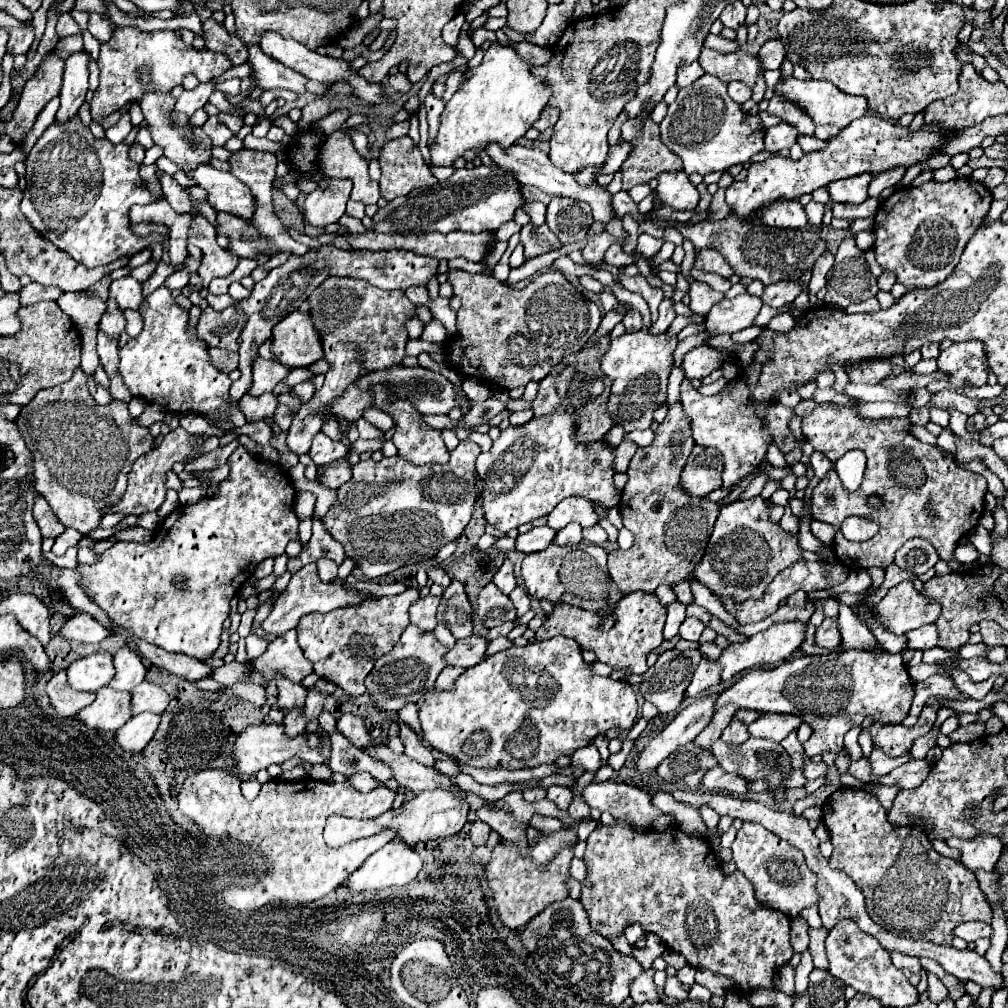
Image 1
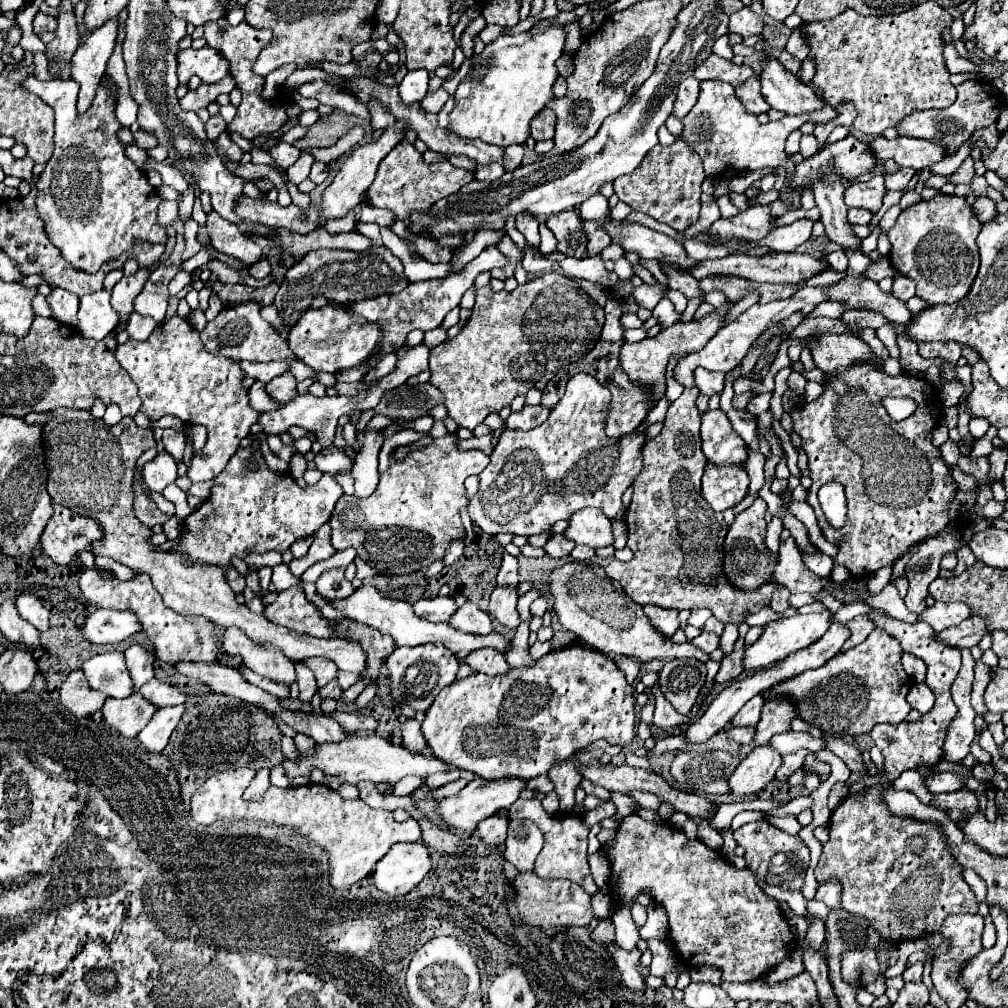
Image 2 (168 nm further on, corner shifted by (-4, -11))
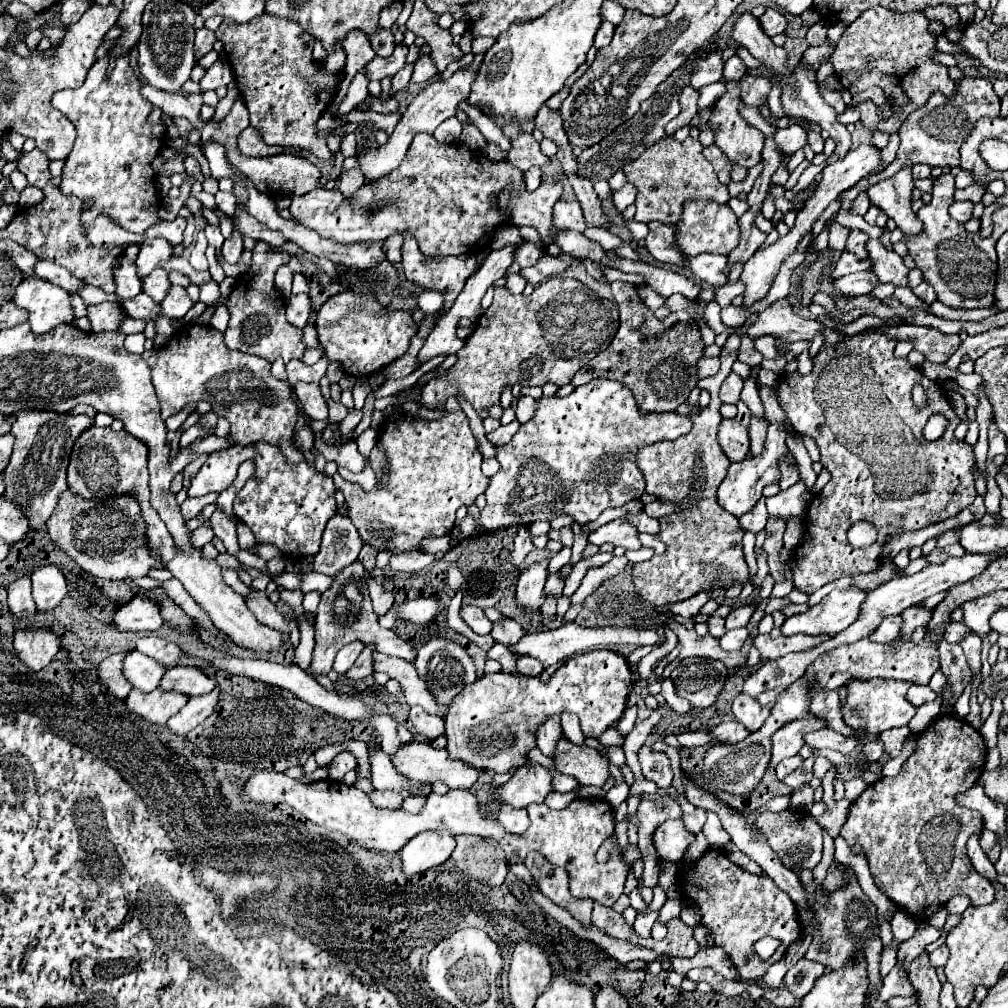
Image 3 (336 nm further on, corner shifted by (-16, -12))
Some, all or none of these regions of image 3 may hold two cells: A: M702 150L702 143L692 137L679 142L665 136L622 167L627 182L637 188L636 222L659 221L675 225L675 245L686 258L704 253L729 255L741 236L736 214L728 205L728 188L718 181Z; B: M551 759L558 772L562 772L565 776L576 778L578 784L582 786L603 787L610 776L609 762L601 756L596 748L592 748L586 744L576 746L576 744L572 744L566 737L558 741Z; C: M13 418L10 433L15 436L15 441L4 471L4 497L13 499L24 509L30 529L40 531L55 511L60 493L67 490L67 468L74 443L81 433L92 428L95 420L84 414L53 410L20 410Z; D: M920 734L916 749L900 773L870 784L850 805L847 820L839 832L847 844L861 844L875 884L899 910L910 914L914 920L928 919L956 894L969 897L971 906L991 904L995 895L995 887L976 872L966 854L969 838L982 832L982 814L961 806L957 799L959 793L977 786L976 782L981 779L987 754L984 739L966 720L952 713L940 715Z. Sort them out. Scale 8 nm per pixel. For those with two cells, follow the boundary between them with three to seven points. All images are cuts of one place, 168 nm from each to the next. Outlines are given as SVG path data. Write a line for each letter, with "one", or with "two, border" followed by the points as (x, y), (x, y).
A: two, border (727, 203), (716, 202), (709, 198), (689, 198), (682, 205), (682, 211), (675, 225)
B: one
C: one
D: one

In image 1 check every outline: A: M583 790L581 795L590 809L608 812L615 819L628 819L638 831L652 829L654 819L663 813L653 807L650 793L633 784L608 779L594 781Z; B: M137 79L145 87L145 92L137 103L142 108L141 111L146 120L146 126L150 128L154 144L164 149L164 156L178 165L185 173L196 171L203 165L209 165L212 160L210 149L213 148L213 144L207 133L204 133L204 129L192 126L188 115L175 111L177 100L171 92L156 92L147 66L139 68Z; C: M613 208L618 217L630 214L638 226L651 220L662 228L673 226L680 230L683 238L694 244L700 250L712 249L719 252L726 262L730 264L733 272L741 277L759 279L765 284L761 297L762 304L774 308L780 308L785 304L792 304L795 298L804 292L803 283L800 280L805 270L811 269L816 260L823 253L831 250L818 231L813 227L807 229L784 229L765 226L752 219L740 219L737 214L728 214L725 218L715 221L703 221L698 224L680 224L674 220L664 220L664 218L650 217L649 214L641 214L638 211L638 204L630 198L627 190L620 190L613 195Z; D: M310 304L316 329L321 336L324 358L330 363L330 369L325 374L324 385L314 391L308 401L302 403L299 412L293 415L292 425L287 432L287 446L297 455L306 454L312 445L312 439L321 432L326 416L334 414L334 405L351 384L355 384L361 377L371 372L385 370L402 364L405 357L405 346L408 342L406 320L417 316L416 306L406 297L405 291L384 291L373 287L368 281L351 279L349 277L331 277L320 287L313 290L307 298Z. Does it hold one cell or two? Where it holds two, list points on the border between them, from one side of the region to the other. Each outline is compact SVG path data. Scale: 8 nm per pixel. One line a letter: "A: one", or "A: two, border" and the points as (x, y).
A: one
B: one
C: two, border (799, 279), (783, 279), (765, 285)
D: one

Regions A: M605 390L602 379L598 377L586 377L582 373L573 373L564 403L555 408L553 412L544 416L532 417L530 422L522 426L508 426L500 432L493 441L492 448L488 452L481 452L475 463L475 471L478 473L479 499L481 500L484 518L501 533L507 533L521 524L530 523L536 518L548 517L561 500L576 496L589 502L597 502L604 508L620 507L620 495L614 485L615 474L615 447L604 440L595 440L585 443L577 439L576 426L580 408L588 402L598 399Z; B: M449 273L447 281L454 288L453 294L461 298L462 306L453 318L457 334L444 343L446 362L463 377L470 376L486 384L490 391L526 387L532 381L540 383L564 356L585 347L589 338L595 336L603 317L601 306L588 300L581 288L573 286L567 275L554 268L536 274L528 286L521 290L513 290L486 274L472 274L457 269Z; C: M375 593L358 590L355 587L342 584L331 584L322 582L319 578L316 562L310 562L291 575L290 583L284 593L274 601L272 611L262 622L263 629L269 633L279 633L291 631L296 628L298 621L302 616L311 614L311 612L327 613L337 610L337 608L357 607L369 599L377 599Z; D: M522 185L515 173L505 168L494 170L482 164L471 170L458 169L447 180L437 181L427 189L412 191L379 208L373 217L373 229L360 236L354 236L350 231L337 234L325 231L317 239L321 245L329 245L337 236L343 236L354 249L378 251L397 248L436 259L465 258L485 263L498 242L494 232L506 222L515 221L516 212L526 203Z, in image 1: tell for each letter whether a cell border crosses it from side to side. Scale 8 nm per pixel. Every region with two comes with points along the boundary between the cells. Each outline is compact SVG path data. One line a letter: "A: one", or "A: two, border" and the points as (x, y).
A: one
B: one
C: one
D: two, border (373, 230), (401, 234), (443, 234), (453, 230), (474, 233), (487, 230), (493, 233)

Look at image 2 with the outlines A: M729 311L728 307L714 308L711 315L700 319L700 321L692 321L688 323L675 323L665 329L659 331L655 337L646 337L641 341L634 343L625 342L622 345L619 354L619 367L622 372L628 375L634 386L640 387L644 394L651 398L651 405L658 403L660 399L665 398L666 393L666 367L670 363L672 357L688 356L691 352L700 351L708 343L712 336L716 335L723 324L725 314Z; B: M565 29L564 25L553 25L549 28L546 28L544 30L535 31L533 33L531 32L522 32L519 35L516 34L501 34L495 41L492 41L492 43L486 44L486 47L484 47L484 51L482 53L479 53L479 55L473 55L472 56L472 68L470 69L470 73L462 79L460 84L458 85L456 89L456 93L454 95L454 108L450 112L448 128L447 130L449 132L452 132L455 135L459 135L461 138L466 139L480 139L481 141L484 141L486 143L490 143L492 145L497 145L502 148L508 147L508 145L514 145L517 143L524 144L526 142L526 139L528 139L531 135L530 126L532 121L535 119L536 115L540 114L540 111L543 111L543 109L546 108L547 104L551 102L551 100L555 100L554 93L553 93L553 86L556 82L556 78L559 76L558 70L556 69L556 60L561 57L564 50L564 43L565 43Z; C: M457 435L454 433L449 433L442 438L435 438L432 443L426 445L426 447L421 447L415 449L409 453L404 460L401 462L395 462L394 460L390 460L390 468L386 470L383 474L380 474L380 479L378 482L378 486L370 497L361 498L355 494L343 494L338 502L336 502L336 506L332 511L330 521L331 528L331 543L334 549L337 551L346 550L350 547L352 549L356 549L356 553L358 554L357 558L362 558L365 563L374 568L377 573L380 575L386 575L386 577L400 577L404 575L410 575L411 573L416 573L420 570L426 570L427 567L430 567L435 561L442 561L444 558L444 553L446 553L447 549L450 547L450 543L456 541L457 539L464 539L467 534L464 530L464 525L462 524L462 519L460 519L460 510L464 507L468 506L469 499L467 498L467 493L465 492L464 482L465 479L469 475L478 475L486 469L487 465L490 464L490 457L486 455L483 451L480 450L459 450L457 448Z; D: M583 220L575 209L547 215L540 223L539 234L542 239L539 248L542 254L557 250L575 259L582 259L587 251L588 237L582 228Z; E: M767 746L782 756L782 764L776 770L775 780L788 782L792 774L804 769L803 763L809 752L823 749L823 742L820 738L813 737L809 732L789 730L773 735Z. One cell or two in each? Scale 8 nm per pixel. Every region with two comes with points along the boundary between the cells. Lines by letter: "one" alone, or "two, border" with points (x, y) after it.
A: one
B: one
C: one
D: two, border (544, 222), (556, 239), (557, 249)
E: two, border (808, 752), (800, 748), (782, 756)

